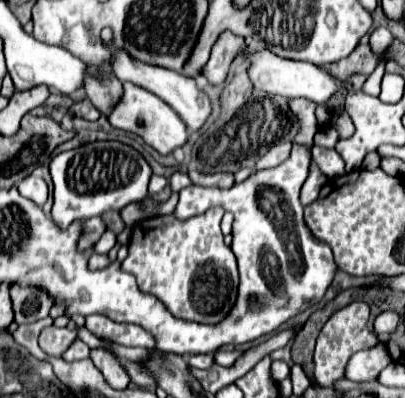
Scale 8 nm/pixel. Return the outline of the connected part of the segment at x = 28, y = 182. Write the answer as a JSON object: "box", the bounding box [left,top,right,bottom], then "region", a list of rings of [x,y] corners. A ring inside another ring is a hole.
{"box":[17,174,47,206],"region":[[[31,174],[27,176],[19,186],[17,190],[21,192],[21,196],[33,200],[37,206],[43,206],[47,202],[47,184],[45,180],[39,176],[39,174]]]}

